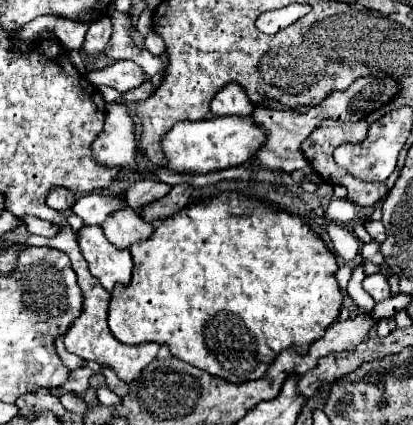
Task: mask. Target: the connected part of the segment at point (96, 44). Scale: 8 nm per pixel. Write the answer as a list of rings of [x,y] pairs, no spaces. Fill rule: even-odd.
[[[101,17],[99,21],[91,21],[83,49],[87,55],[99,55],[105,45],[109,43],[113,31],[113,25],[109,17]]]

